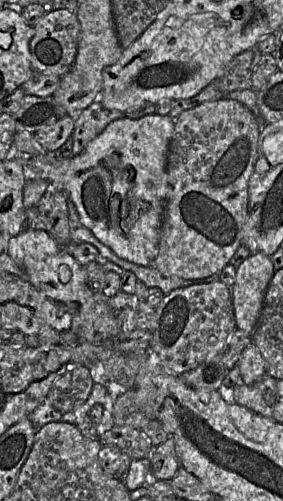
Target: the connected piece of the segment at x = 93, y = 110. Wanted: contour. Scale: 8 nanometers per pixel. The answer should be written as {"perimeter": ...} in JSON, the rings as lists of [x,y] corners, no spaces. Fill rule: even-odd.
{"perimeter":[[[98,99],[81,108],[73,134],[73,153],[83,150],[106,124],[125,115],[124,112],[108,109]]]}

